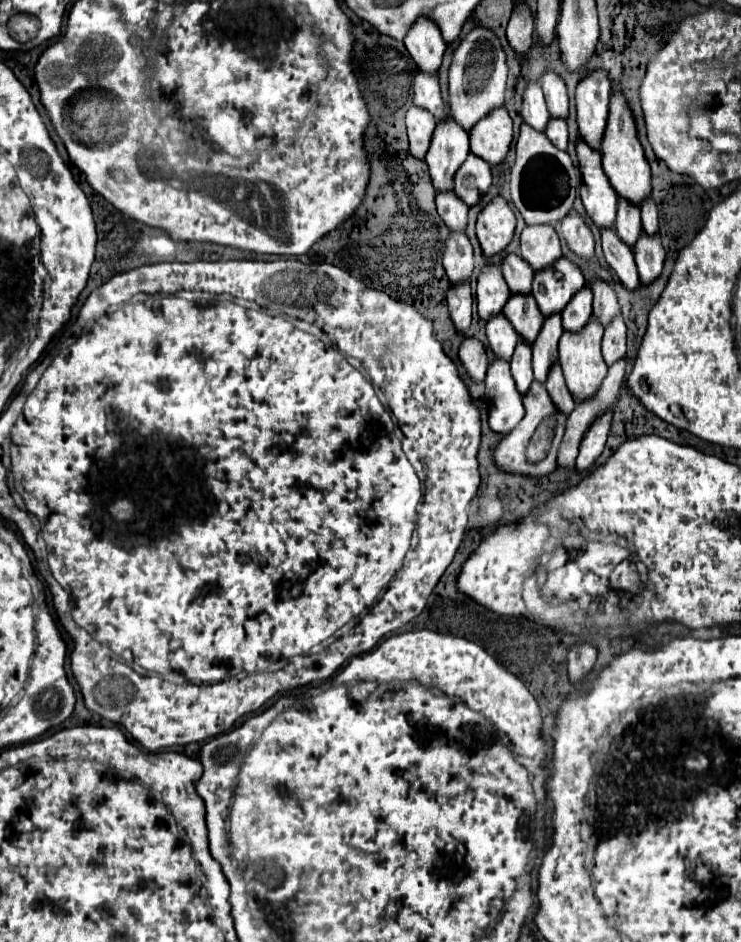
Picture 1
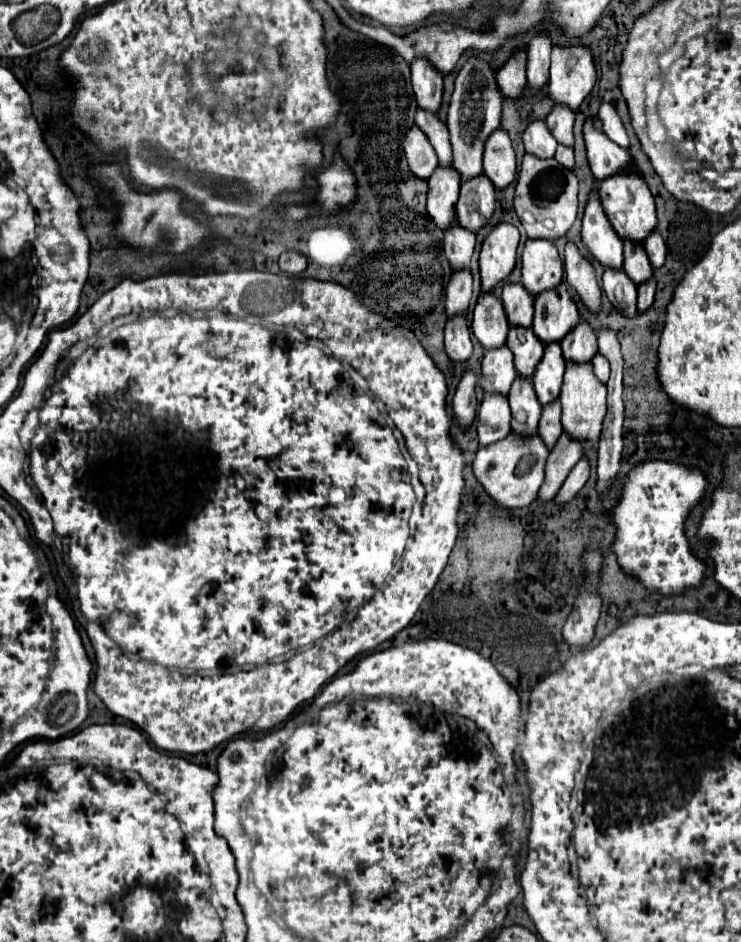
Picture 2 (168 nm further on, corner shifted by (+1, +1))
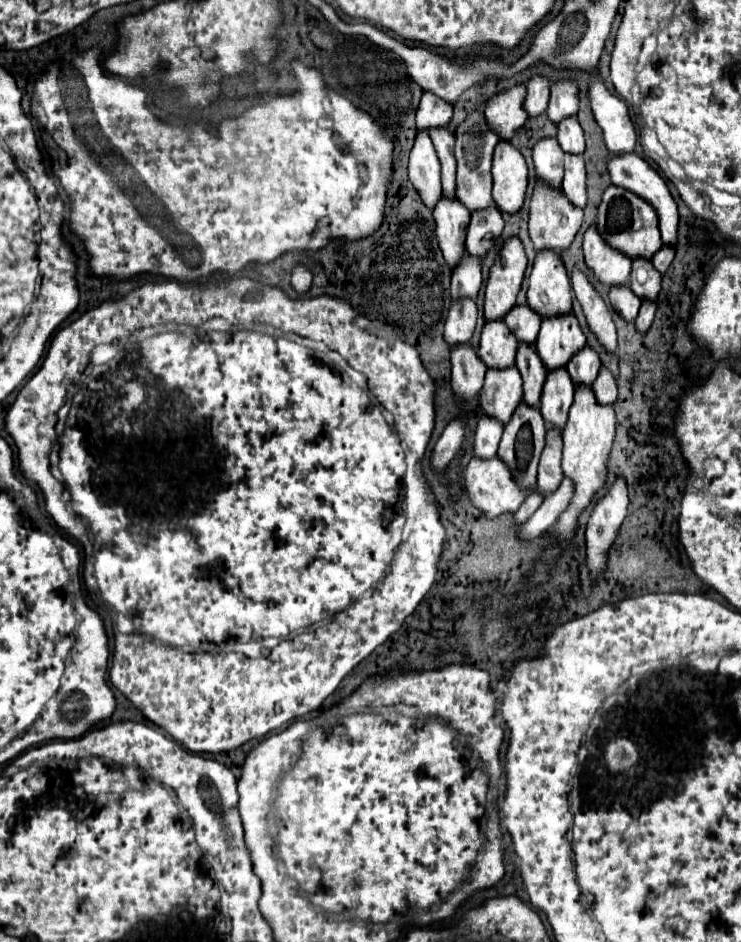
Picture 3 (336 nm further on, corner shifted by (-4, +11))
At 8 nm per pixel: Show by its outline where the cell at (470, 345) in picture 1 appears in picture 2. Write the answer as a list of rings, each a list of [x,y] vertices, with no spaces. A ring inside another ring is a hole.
[[[469,370],[463,374],[463,380],[459,382],[457,386],[457,392],[453,396],[453,416],[457,420],[457,424],[467,430],[473,420],[475,420],[475,408],[477,408],[477,400],[475,400],[475,384],[477,384],[477,378],[475,374]]]

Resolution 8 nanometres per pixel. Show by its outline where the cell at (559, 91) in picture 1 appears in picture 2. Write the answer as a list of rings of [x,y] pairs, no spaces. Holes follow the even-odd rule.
[[[551,110],[545,124],[559,144],[571,148],[573,146],[573,120],[575,120],[575,114],[571,110]]]

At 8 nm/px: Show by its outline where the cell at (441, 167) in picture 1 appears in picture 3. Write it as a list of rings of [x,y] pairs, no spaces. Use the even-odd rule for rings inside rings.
[[[442,196],[434,206],[436,236],[440,250],[450,266],[454,266],[464,254],[464,238],[470,222],[470,210],[458,202],[458,198]]]

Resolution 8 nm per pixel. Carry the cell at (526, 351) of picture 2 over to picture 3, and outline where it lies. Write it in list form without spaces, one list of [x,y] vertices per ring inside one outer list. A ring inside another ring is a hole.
[[[518,344],[516,366],[524,380],[524,402],[530,406],[538,406],[542,384],[546,378],[546,368],[542,368],[542,360],[538,360],[534,344]]]

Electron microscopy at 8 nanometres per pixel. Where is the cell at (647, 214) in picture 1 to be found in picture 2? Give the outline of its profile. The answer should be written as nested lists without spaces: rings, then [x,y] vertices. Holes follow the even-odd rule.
[[[657,230],[645,240],[645,252],[647,252],[649,262],[651,262],[653,268],[661,268],[665,264],[667,248],[665,248],[665,242],[663,242],[661,234],[657,234]]]

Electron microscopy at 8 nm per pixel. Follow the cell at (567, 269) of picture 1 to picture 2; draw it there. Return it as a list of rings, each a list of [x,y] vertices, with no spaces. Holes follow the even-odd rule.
[[[561,284],[561,290],[553,290],[553,294],[541,294],[541,298],[535,298],[533,332],[543,344],[561,342],[577,324],[577,306],[565,284]]]

